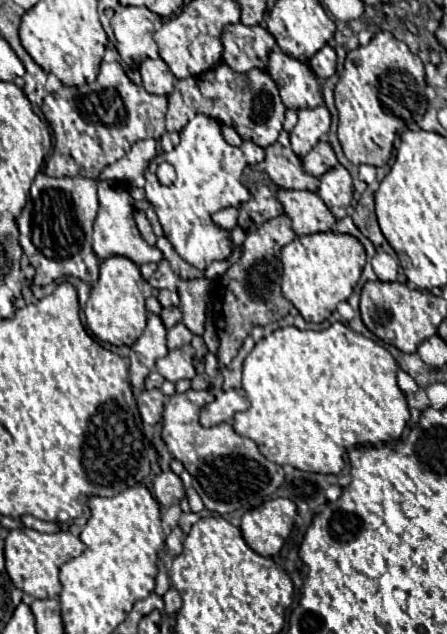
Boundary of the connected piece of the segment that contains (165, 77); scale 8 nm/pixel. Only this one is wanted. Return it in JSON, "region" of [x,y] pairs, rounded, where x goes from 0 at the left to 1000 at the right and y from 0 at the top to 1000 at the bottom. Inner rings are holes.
{"region":[[[362,91],[349,95],[322,95],[313,101],[313,117],[318,117],[318,136],[336,148],[385,148],[389,142],[389,117],[371,104]]]}

